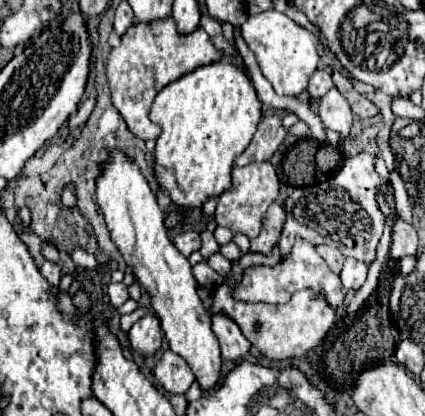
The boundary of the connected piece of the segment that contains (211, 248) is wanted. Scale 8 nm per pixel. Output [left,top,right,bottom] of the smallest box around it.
[201,232,219,260]

